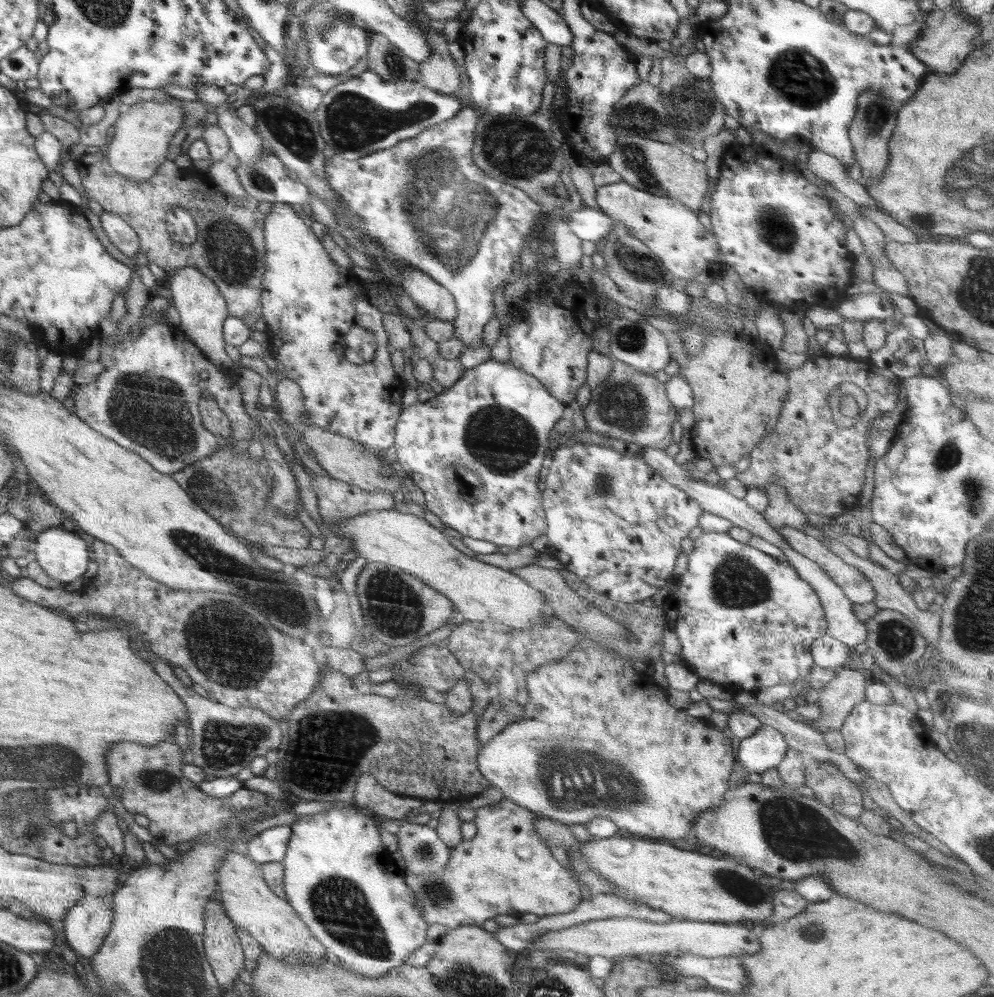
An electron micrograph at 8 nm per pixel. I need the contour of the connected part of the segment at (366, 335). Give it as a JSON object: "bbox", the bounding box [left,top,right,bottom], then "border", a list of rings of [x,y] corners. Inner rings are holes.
{"bbox":[343,327,377,364],"border":[[[361,327],[352,328],[344,337],[343,350],[352,364],[366,364],[375,360],[377,339],[375,334]]]}

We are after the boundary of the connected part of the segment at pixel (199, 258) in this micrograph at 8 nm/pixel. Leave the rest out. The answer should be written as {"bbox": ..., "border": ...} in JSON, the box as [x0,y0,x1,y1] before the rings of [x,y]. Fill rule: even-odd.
{"bbox":[77,149,266,329],"border":[[[104,149],[96,153],[88,153],[82,155],[77,160],[77,169],[81,177],[83,190],[88,194],[86,198],[95,200],[102,206],[104,211],[114,213],[136,233],[140,239],[140,252],[145,254],[150,262],[154,262],[164,270],[172,270],[172,268],[197,268],[202,274],[205,274],[222,293],[227,304],[228,314],[244,319],[245,322],[254,329],[261,323],[261,296],[262,296],[262,276],[266,270],[266,247],[264,247],[264,218],[265,215],[258,211],[259,200],[247,195],[244,197],[244,203],[236,201],[236,197],[232,197],[220,186],[214,182],[209,182],[206,170],[201,170],[198,165],[188,168],[180,168],[173,161],[164,161],[154,177],[148,181],[136,183],[135,181],[122,177],[114,168],[108,164],[106,152]],[[174,209],[185,209],[192,214],[198,228],[197,239],[189,245],[183,245],[173,240],[167,230],[167,213]]]}

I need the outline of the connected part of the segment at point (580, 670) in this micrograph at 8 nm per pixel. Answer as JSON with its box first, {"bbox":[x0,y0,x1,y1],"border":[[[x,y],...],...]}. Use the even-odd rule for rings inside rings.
{"bbox":[477,636,735,840],"border":[[[583,636],[582,640],[578,641],[578,645],[565,658],[553,664],[538,666],[536,672],[526,674],[528,701],[522,706],[516,720],[483,745],[477,756],[478,771],[486,780],[490,781],[490,788],[496,787],[504,797],[513,800],[517,806],[526,808],[538,816],[548,817],[566,824],[584,824],[590,818],[594,819],[594,816],[588,816],[592,812],[586,812],[586,816],[584,816],[584,812],[578,812],[578,810],[596,806],[600,802],[610,804],[610,806],[628,806],[628,808],[632,804],[646,804],[646,808],[652,816],[636,818],[634,822],[630,820],[632,834],[662,838],[662,840],[666,840],[666,838],[689,838],[692,833],[690,828],[694,826],[694,820],[698,818],[698,815],[701,812],[720,807],[725,794],[730,789],[728,778],[733,772],[732,766],[735,761],[731,736],[727,731],[718,729],[704,718],[688,716],[683,709],[674,708],[668,701],[667,691],[662,690],[662,688],[658,688],[656,699],[656,686],[650,671],[636,672],[632,667],[632,660],[621,658],[614,651],[606,650],[605,645]]]}

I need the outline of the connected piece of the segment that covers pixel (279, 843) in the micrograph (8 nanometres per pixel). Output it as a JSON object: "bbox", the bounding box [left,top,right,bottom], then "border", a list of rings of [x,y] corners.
{"bbox":[245,826,292,863],"border":[[[274,826],[258,833],[250,842],[245,855],[255,863],[281,861],[288,848],[292,827]]]}

